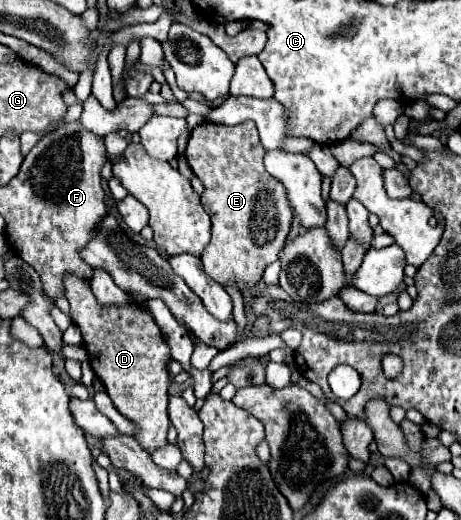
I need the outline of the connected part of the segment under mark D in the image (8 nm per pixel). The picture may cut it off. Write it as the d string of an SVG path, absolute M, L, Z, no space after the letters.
M74 273L64 275L64 295L70 301L70 317L82 333L90 365L104 383L114 407L138 425L136 439L140 439L140 445L148 453L166 445L166 431L170 425L168 387L172 381L168 363L172 357L152 313L136 303L100 305L92 295L90 281Z

